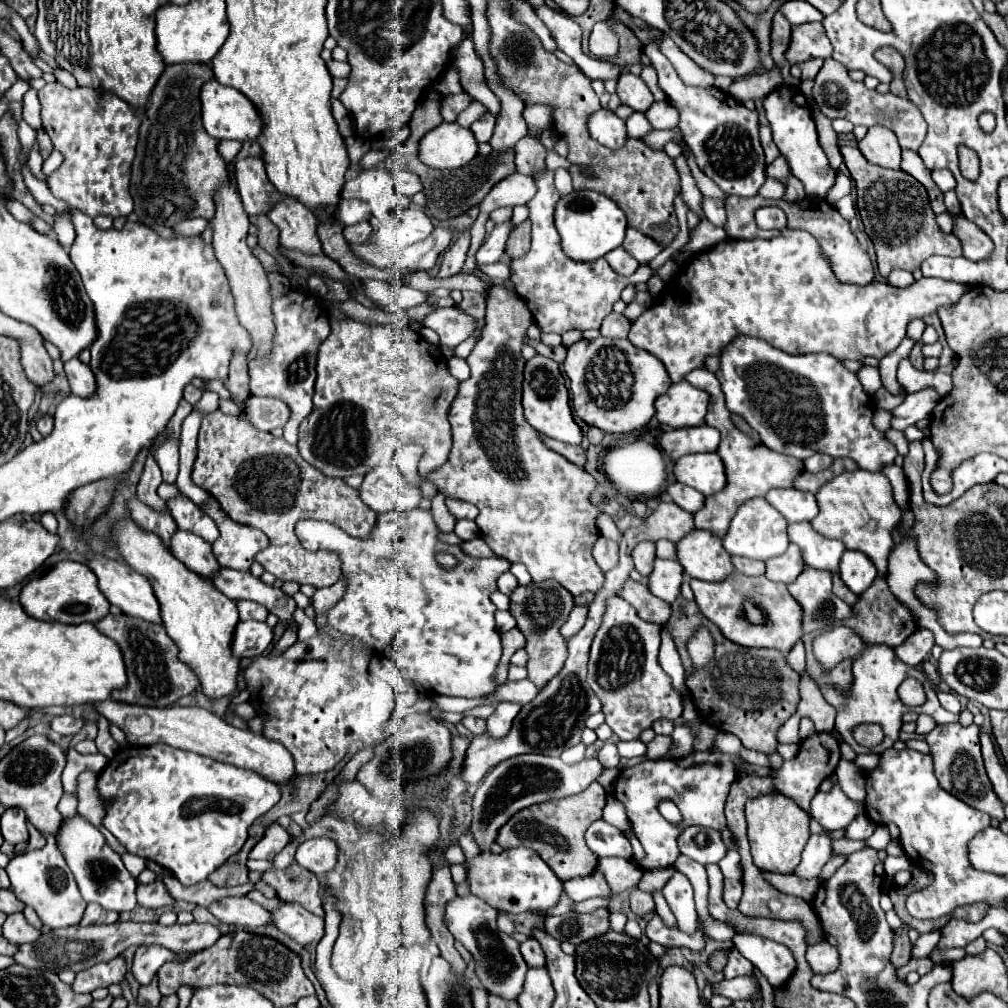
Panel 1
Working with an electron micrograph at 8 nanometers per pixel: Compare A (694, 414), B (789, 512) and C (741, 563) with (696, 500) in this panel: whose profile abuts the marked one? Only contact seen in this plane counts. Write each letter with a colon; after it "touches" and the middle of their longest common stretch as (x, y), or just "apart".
A: apart
B: apart
C: apart

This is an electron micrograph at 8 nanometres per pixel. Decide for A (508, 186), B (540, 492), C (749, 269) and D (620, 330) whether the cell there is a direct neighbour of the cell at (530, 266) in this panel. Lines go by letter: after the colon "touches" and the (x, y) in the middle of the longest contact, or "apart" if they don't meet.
A: touches (535, 192)
B: touches (524, 301)
C: touches (675, 275)
D: touches (604, 318)

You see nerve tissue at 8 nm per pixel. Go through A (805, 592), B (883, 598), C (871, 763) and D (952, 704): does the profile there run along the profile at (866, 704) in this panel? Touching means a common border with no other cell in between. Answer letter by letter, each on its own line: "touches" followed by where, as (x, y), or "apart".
A: touches (827, 629)
B: touches (863, 637)
C: touches (869, 752)
D: touches (943, 705)

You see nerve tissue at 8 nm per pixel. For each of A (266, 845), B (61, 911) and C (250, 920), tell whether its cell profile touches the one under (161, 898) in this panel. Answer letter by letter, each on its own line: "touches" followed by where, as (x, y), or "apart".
A: apart
B: apart
C: apart

